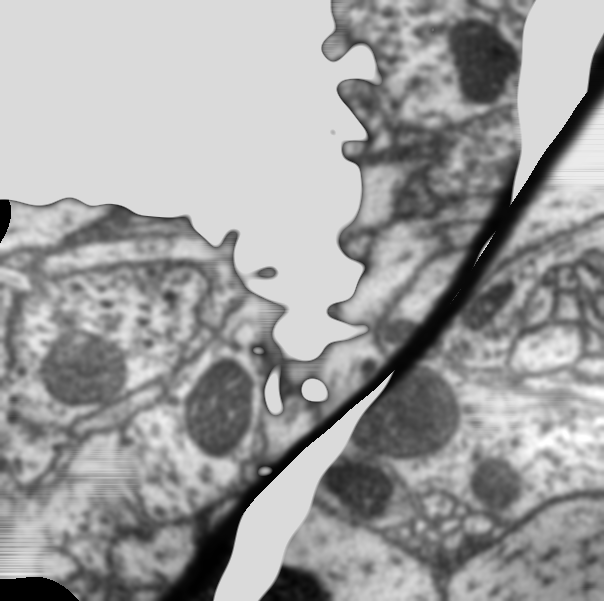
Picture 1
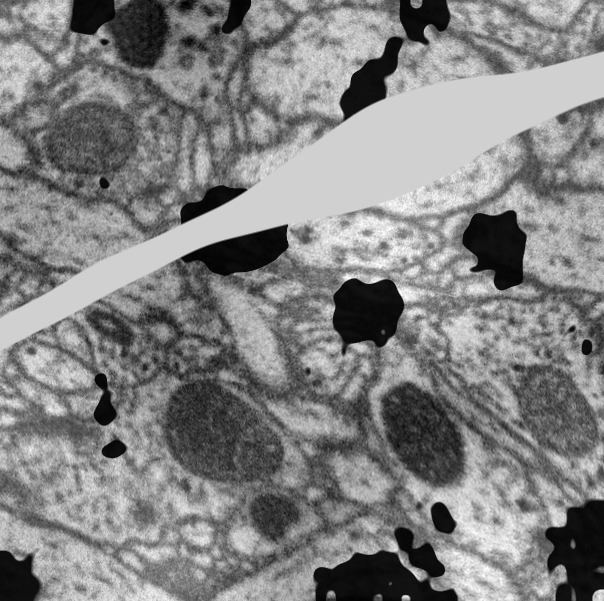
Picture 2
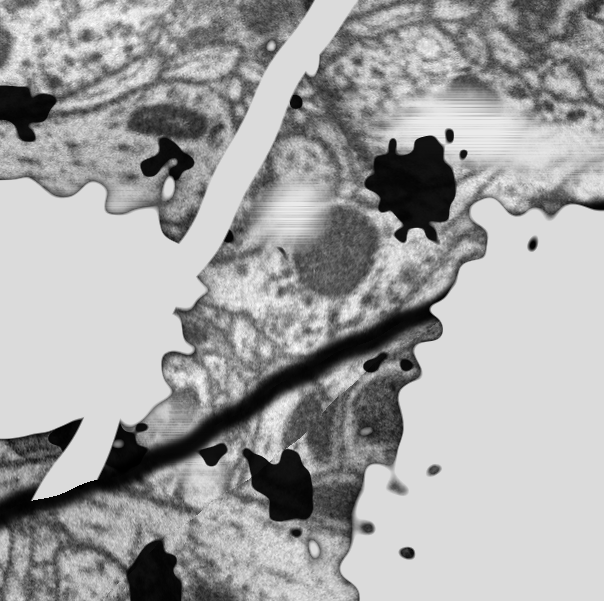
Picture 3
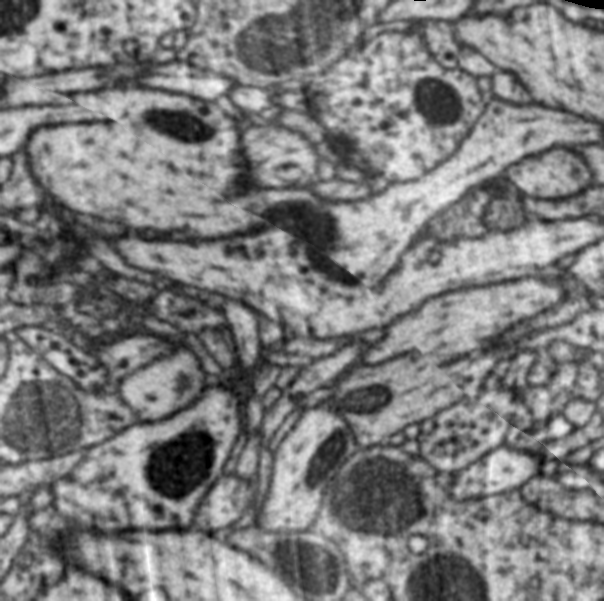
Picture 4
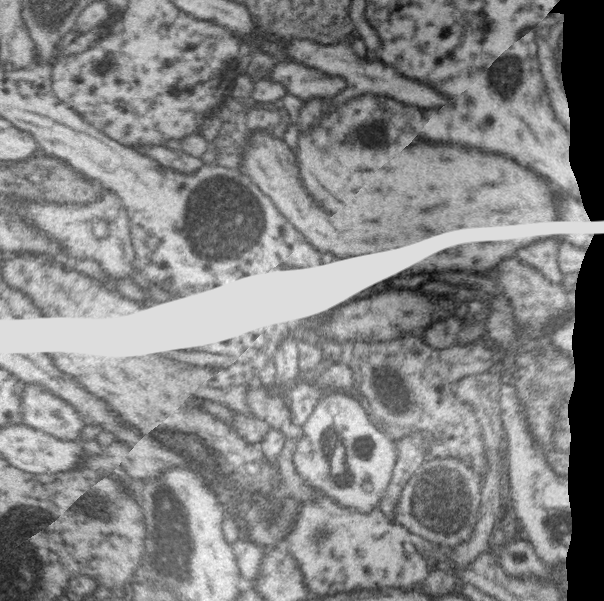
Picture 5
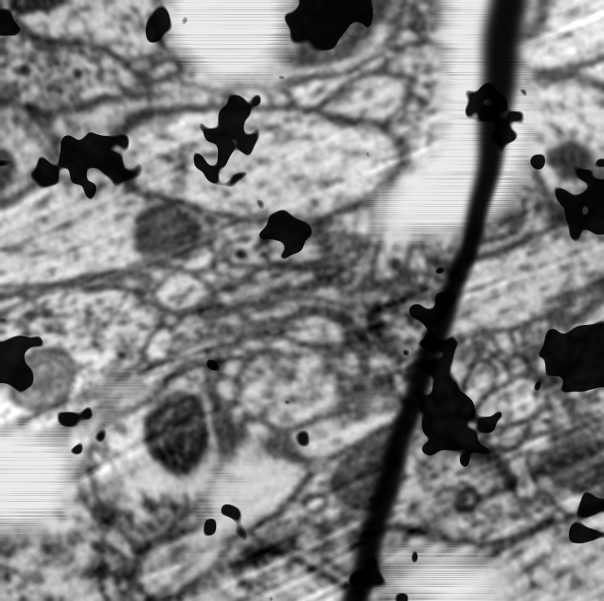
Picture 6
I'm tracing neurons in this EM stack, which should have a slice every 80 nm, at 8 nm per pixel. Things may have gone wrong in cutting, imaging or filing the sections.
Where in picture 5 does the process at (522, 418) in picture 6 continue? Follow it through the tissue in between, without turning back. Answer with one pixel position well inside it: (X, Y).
(32, 452)

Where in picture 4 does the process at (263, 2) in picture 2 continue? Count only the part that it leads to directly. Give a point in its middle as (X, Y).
(283, 160)

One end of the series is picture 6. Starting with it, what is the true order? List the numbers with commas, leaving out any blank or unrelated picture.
6, 2, 1, 4, 3, 5

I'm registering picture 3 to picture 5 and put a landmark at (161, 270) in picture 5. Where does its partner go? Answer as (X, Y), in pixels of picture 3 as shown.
(387, 307)

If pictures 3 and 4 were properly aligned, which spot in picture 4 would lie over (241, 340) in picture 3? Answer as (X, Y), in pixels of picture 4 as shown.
(242, 317)

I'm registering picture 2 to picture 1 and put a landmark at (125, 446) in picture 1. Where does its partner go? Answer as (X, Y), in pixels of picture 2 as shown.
(542, 506)

